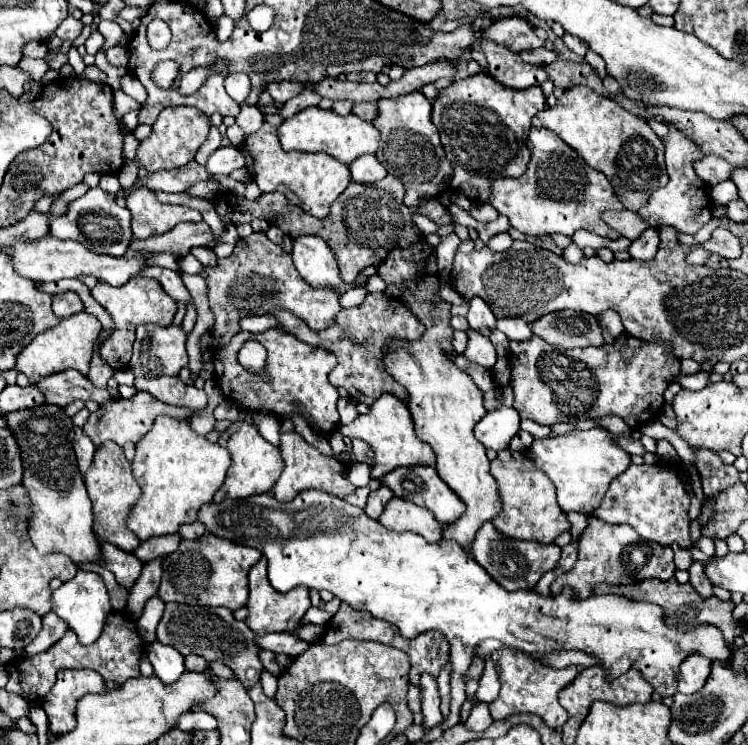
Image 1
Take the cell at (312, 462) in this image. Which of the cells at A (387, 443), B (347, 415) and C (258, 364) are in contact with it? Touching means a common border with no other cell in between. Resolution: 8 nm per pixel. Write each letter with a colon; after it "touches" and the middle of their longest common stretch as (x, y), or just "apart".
A: apart
B: apart
C: apart

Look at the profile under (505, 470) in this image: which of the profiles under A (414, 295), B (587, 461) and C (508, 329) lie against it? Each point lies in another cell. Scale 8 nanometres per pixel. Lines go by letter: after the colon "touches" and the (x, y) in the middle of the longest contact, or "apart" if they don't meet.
A: touches (498, 491)
B: touches (552, 483)
C: apart

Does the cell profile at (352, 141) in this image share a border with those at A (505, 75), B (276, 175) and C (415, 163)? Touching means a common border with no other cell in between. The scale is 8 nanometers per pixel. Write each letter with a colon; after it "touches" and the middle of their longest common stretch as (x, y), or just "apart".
A: apart
B: touches (308, 151)
C: touches (379, 137)

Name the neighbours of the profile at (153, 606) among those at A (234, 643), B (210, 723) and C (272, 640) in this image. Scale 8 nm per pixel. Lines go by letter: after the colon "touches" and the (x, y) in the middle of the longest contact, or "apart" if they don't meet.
A: touches (159, 621)
B: apart
C: apart

